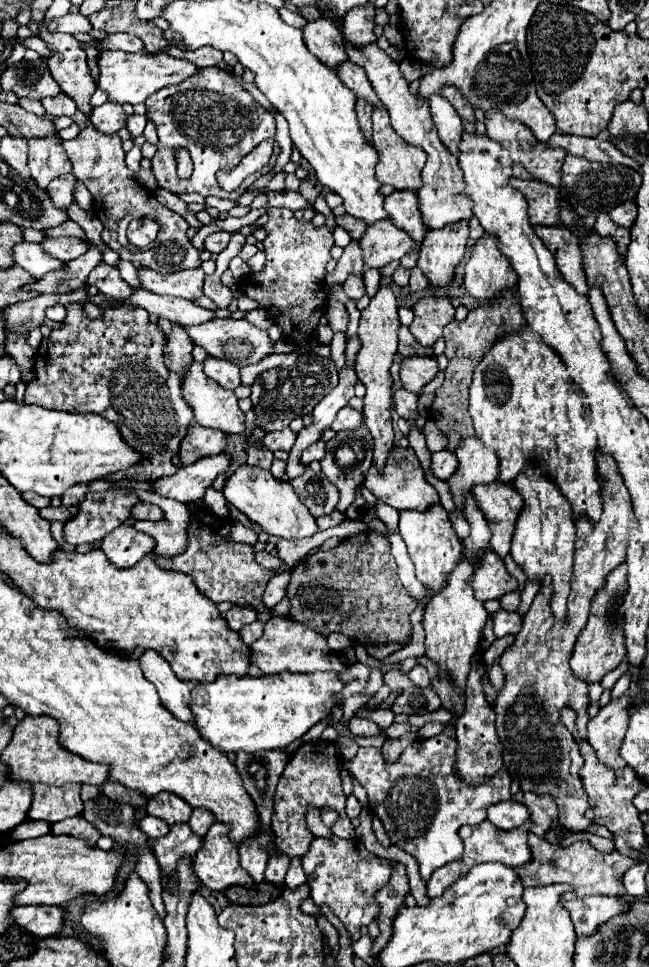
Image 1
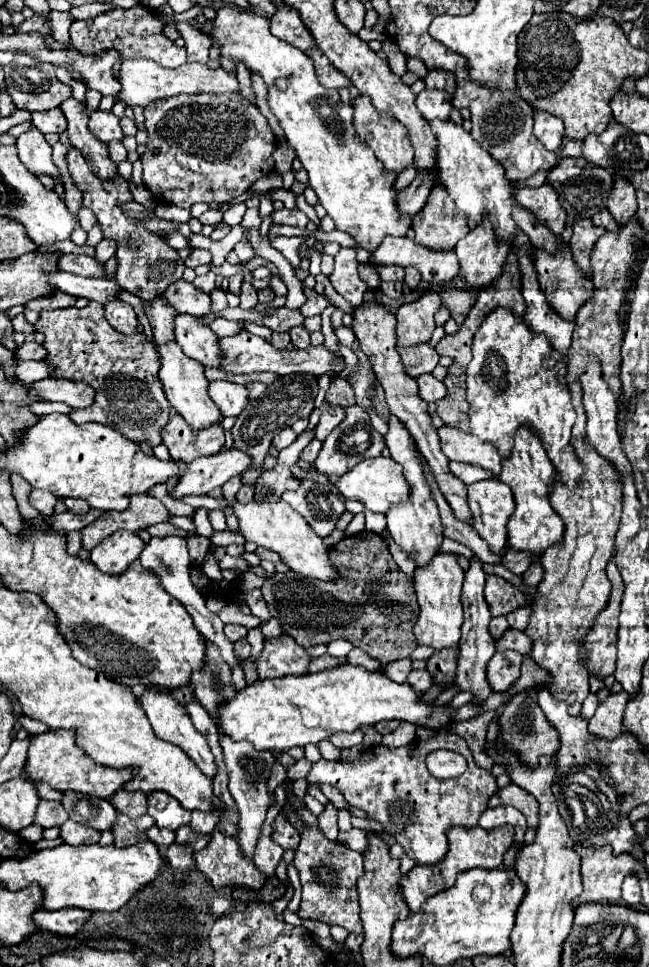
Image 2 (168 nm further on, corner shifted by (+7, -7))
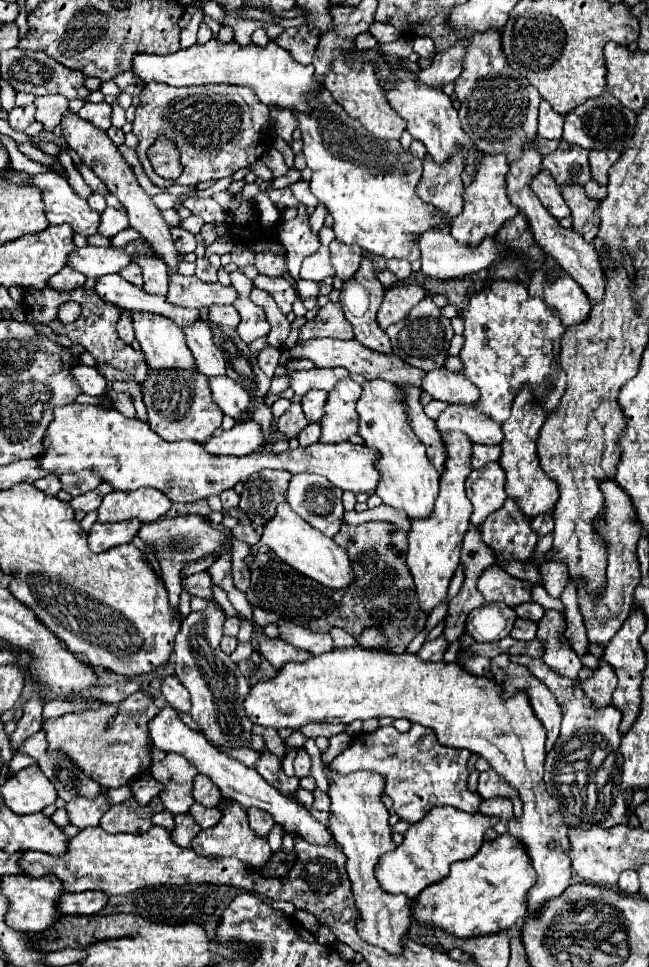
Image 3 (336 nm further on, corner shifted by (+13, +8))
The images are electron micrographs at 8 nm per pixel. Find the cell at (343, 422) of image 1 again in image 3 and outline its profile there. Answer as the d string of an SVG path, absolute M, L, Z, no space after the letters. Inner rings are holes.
M313 390L313 392L307 392L301 400L301 406L303 406L303 412L305 412L305 418L307 422L319 422L321 416L323 416L323 408L327 404L327 392L325 390Z

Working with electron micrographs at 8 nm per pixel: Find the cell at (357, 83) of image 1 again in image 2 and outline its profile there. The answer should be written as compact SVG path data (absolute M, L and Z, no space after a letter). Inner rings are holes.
M315 49L315 51L305 51L305 53L307 53L307 57L313 59L317 79L319 79L319 83L321 83L323 87L327 87L327 89L339 89L339 87L351 85L351 83L347 81L347 77L343 77L319 49Z

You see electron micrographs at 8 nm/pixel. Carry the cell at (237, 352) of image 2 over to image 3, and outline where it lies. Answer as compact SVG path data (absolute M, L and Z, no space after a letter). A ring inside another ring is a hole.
M313 338L313 340L305 340L305 342L297 342L293 348L287 350L291 358L307 358L311 360L317 368L347 368L353 374L361 374L367 380L387 380L393 384L413 384L413 386L421 386L421 376L425 374L419 368L413 368L409 364L405 364L399 356L395 354L379 354L375 350L365 348L363 344L359 344L357 340L335 340L335 338Z

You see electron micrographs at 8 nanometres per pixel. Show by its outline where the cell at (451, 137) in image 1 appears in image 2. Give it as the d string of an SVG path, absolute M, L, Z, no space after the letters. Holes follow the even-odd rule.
M425 89L423 93L417 95L417 109L427 121L447 119L451 111L451 95L447 91Z

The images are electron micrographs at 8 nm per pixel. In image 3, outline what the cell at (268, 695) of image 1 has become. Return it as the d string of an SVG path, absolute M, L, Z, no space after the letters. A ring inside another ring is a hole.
M343 648L331 650L319 656L313 656L307 662L287 662L275 674L275 678L261 680L251 686L247 698L243 700L247 718L257 726L293 728L299 730L309 722L343 722L369 720L369 718L407 718L411 722L429 726L437 732L437 738L445 746L467 748L483 756L491 768L501 774L513 788L519 790L523 800L523 816L509 824L509 834L515 836L525 848L531 864L537 872L537 882L527 896L527 916L537 916L547 900L557 898L571 884L571 858L567 850L571 842L567 838L567 826L559 814L559 804L553 800L543 782L543 762L545 762L545 728L533 714L527 696L513 696L513 700L501 700L501 688L483 676L473 676L465 672L457 662L423 662L413 654L391 654L385 650L367 650L367 648Z

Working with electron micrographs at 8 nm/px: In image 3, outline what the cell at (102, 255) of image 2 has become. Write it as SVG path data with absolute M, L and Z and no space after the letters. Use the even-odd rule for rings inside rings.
M105 208L105 212L101 214L101 224L99 224L99 234L101 236L115 236L117 232L121 232L123 228L127 228L129 222L127 222L127 212L121 208L121 210L115 210L115 208Z

